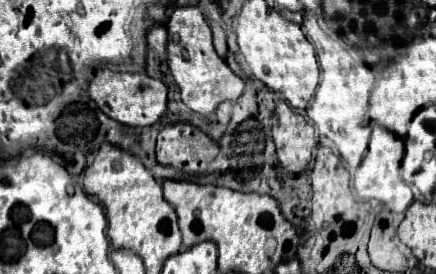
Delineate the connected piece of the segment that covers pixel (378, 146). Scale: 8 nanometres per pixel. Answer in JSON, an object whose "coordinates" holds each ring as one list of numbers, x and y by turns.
{"coordinates":[[380,126,372,130,368,154,362,160,362,164,356,168,354,178,352,178,352,186,354,186,358,200,364,200,364,202,378,200,390,212,396,212,396,214,404,214,406,208,412,204,414,200,412,186,404,184,404,178,402,178,402,158,404,158,402,140,404,136,392,136,390,132,384,132]]}

